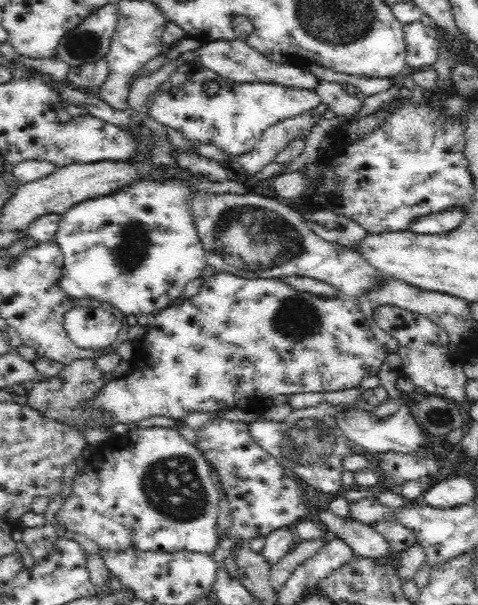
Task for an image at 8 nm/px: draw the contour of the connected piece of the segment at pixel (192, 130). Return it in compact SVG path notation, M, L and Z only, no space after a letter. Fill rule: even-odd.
M199 62L179 87L152 91L147 96L147 116L153 121L180 132L190 144L213 144L230 156L241 156L253 150L265 129L277 122L311 111L322 101L310 90L287 88L265 82L238 83L219 76ZM215 82L217 91L205 93L205 84Z

